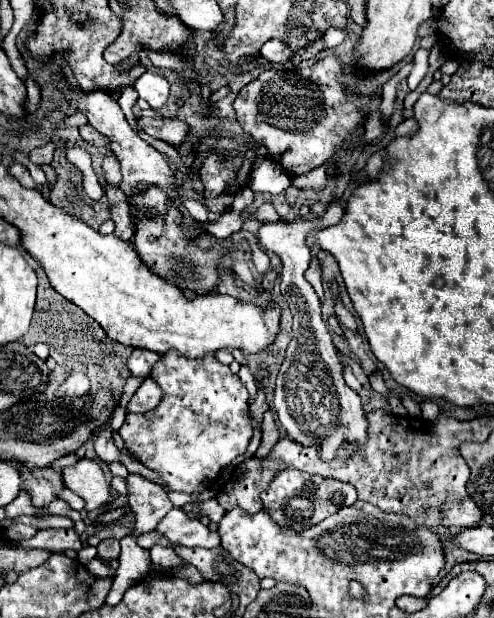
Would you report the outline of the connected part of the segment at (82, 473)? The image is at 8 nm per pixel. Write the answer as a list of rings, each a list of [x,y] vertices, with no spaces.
[[[81,458],[77,464],[63,468],[61,474],[63,474],[65,486],[85,500],[87,512],[91,512],[103,504],[111,504],[119,498],[119,494],[113,496],[111,484],[105,480],[97,460]]]

